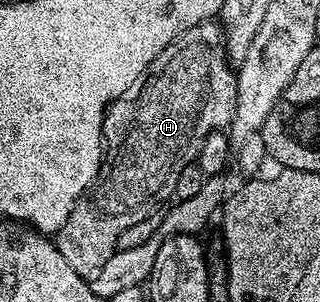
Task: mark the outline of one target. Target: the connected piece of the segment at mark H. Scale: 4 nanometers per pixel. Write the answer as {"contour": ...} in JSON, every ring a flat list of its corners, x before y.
{"contour":[[219,21,203,22,177,36,148,66,135,93,116,99,104,111,104,157,100,173,76,201,66,224,54,235,58,252,66,256,70,268,85,276,96,274,117,250,118,236,133,224,153,217,156,206,173,197,182,168,195,163,206,136,232,125,235,107,236,70,224,50,224,32]]}

